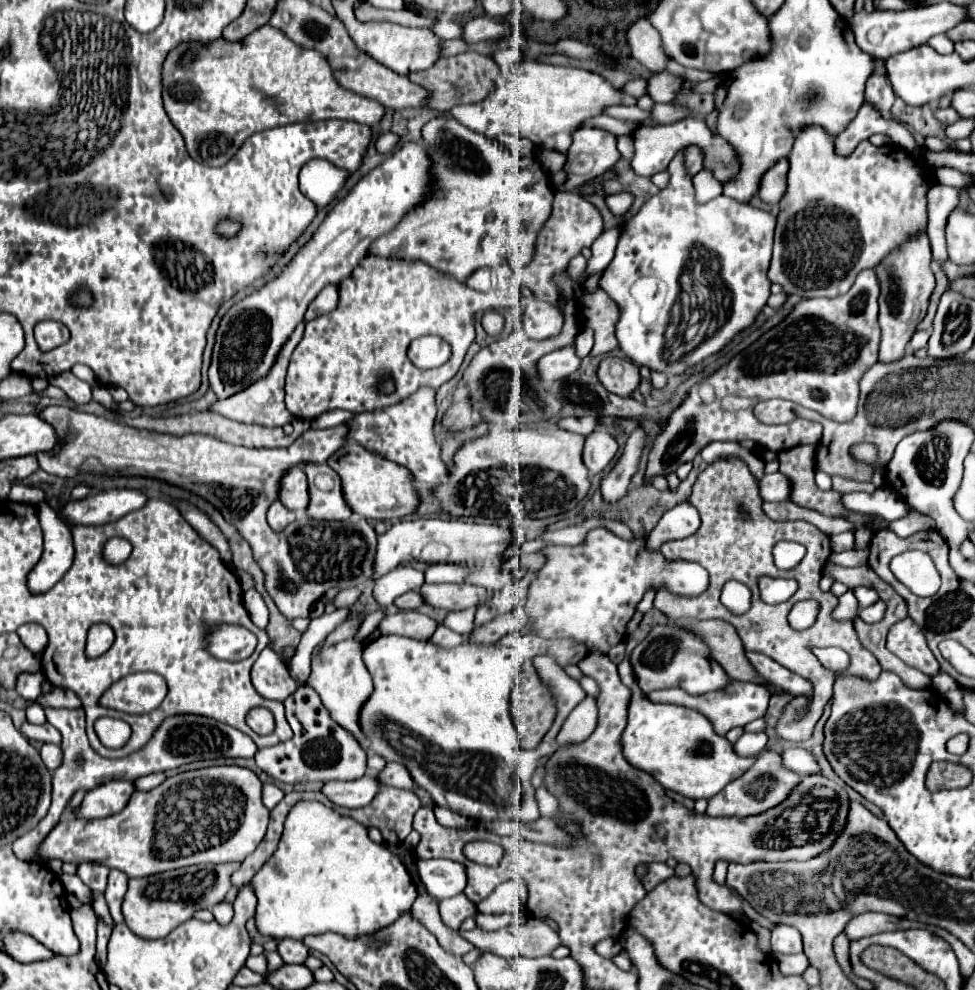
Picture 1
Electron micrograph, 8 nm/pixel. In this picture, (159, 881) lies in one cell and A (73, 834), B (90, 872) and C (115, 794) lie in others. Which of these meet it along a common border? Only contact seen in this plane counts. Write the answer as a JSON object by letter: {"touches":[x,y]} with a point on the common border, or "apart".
{"A":{"touches":[185,866]},"B":"apart","C":"apart"}

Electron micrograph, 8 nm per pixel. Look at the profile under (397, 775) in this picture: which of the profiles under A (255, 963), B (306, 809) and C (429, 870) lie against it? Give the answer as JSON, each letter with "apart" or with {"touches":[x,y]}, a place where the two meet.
{"A":"apart","B":"apart","C":"apart"}

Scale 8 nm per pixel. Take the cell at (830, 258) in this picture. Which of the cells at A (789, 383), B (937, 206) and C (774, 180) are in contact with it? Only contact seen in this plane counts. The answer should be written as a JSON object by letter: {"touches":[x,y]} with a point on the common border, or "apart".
{"A":{"touches":[844,292]},"B":{"touches":[927,206]},"C":{"touches":[786,180]}}

